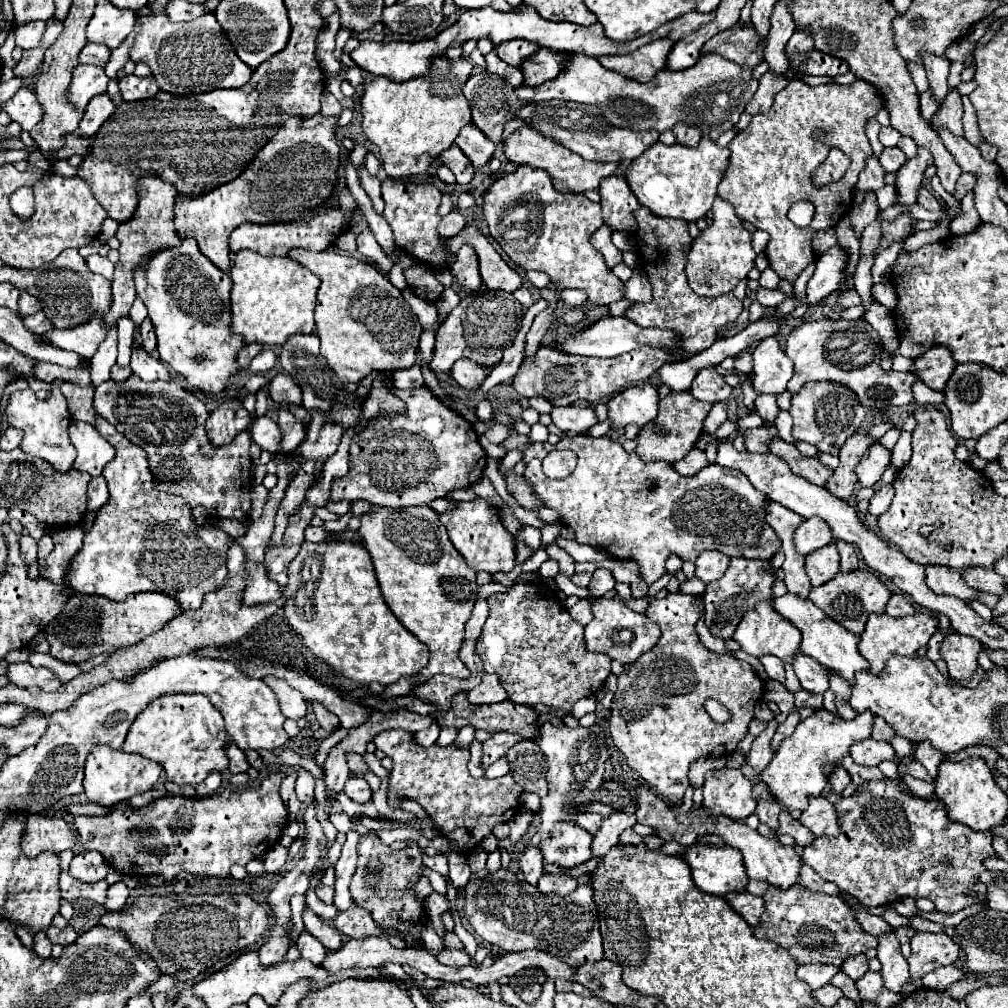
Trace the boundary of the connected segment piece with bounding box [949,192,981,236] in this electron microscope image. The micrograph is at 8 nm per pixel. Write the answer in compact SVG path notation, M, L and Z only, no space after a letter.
M969 192L965 198L963 198L963 212L961 216L953 218L951 224L949 224L949 230L953 236L965 236L965 234L971 234L973 230L977 230L977 226L981 226L981 216L977 214L975 206L973 206L973 192Z

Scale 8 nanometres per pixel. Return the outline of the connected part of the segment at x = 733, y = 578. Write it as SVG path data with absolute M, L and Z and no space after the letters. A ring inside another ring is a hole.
M731 558L729 568L725 576L717 582L711 582L703 594L705 602L705 624L709 632L717 638L731 638L737 624L741 622L743 614L751 610L761 600L771 600L773 598L773 586L775 574L771 562L761 562L761 560L745 560L745 558Z

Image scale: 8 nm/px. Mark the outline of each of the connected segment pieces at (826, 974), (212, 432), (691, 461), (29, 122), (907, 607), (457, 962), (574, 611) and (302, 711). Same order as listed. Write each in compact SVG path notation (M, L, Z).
M801 964L797 968L797 976L807 982L811 988L821 988L825 984L829 984L829 980L839 972L837 966L829 966L829 964Z
M229 398L209 414L205 426L211 442L215 446L223 446L229 444L249 424L251 414L243 408L243 402L237 398Z
M693 448L681 462L673 464L673 468L683 476L693 476L699 470L703 470L705 466L709 466L709 462L707 462L707 456L701 448Z
M21 88L7 104L5 112L11 116L11 120L19 122L23 130L31 132L43 118L43 108L37 102L35 94L29 88Z
M893 594L891 600L887 602L885 612L887 612L889 616L901 618L901 616L911 616L911 614L915 614L915 606L913 606L913 602L911 602L907 596L903 596L903 594Z
M443 948L441 954L437 956L437 960L439 960L441 964L445 964L445 966L465 966L465 964L471 962L471 958L469 958L469 954L465 952L465 948L463 948L463 950Z
M579 600L573 608L569 608L569 614L575 622L579 622L581 626L587 626L591 620L593 620L593 614L591 614L591 604L587 600Z
M269 676L269 678L263 678L263 682L277 694L279 708L281 708L283 716L299 720L301 716L307 714L307 702L305 702L305 698L301 696L301 692L293 690L285 680Z

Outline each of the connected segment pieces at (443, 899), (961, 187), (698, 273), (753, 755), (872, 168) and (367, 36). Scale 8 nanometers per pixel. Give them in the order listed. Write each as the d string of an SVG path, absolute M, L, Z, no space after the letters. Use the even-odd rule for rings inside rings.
M431 892L431 894L425 898L423 904L425 904L425 912L427 912L429 920L433 922L435 932L441 936L443 930L445 930L445 926L443 926L443 922L441 922L441 914L443 914L445 910L449 910L447 896L443 896L443 894L439 894L439 892Z
M963 172L963 174L959 176L959 180L957 180L957 188L955 188L955 192L953 192L953 198L955 198L957 202L961 202L961 198L975 186L975 182L977 182L977 180L975 180L973 174L965 174L965 172Z
M741 224L729 226L707 226L695 240L687 254L685 274L689 286L701 296L719 296L731 292L739 280L747 278L755 262L755 252L751 248L751 234Z
M775 720L767 722L767 728L765 728L765 730L763 730L755 740L753 740L751 750L749 750L749 754L745 756L747 764L753 766L755 772L761 772L761 770L771 762L771 758L773 758L771 738L773 738L775 730L777 730L777 722L775 722Z
M871 156L871 158L867 160L867 168L859 174L859 182L857 182L855 188L857 188L863 196L867 196L869 192L875 192L875 190L879 190L881 186L885 186L883 178L885 178L885 170L881 168L879 160L877 160L875 156Z
M377 22L371 30L367 30L367 32L361 32L361 34L353 34L357 40L385 40L385 26L381 24L381 22Z

